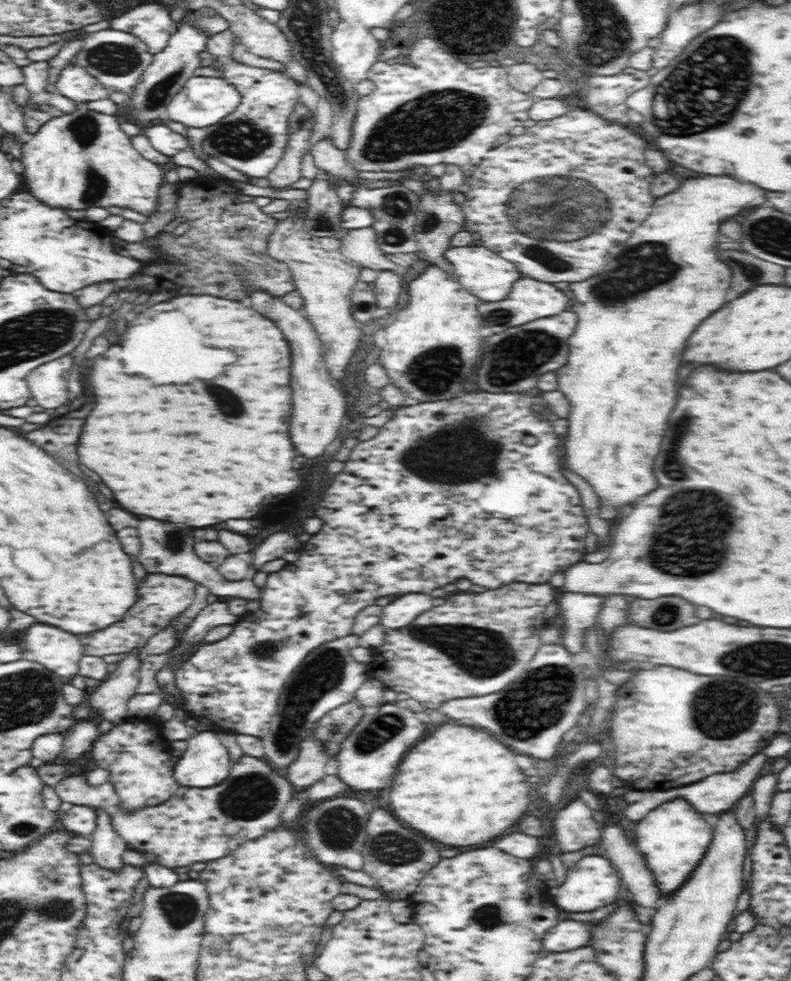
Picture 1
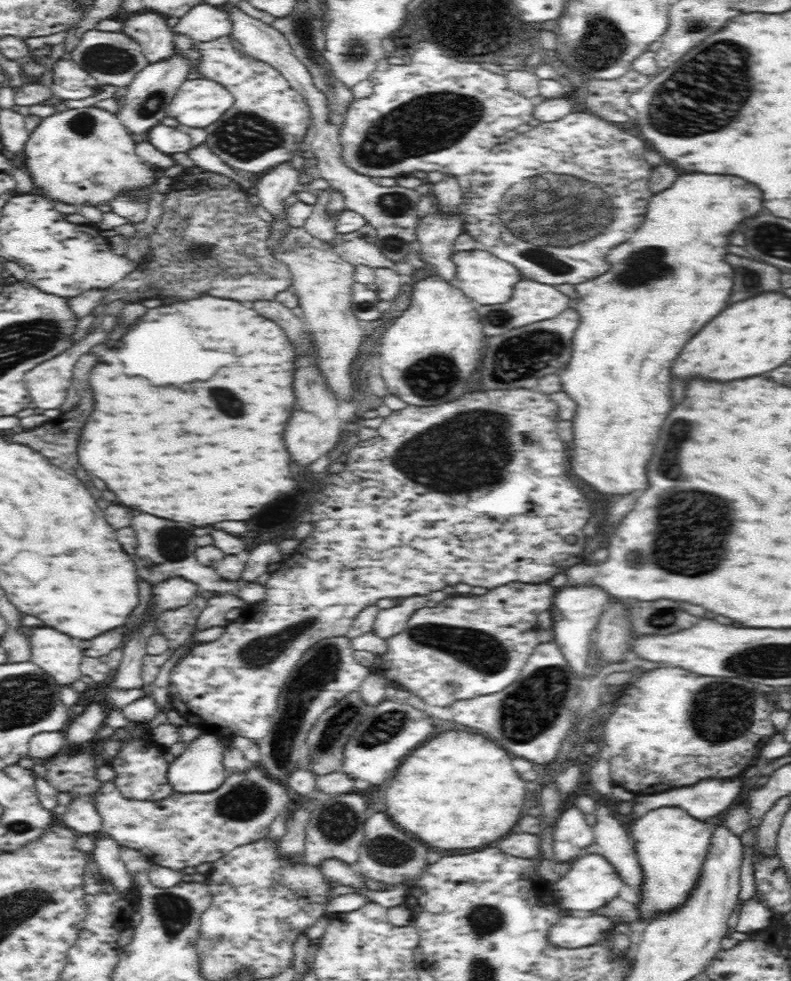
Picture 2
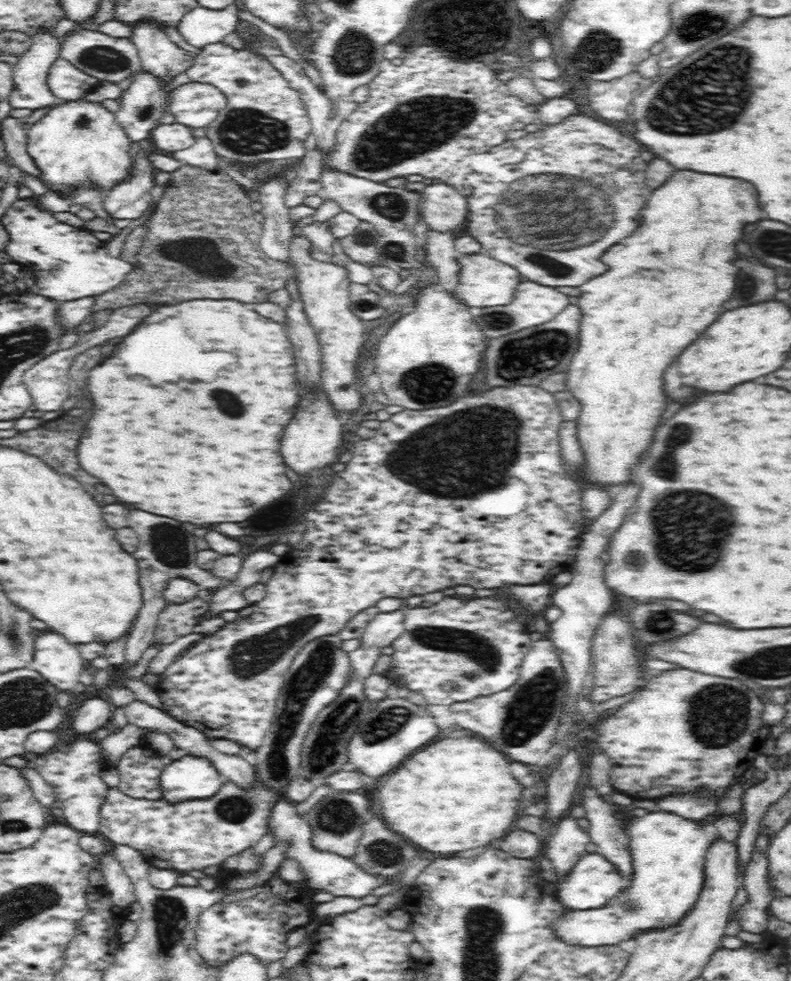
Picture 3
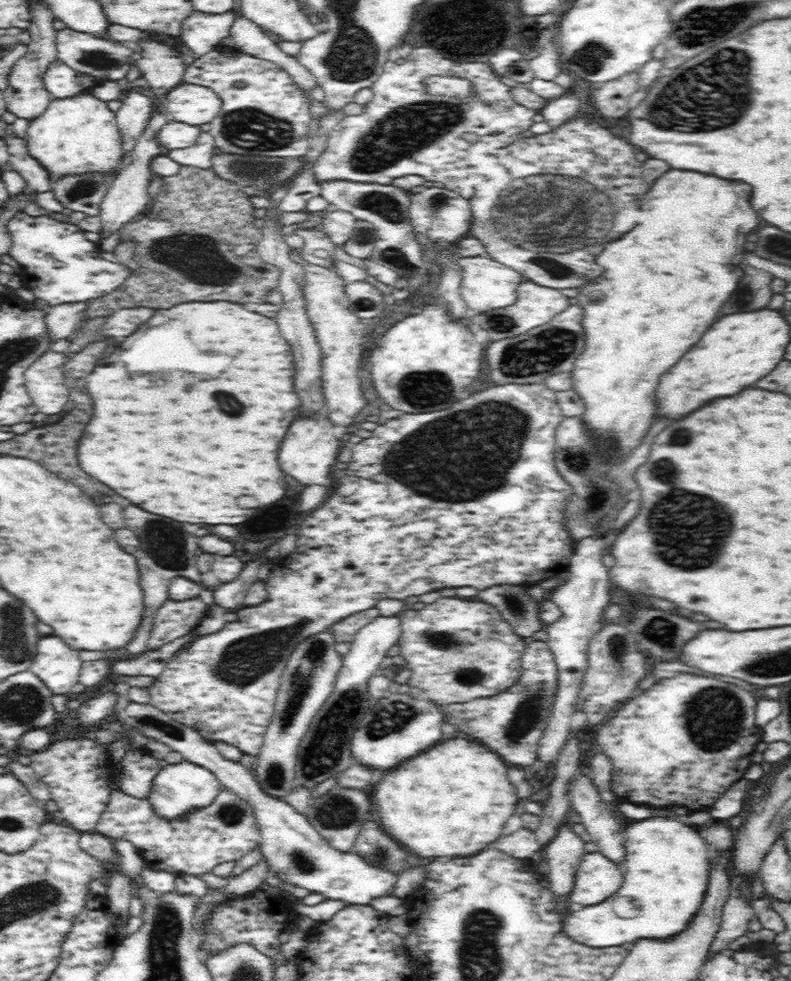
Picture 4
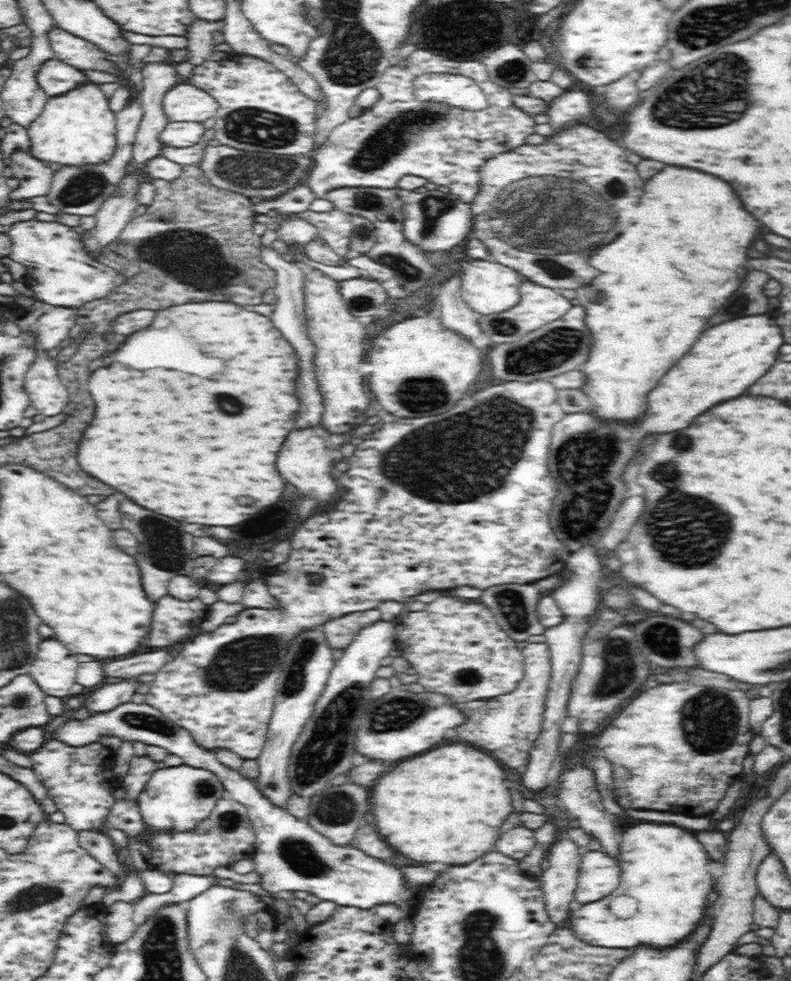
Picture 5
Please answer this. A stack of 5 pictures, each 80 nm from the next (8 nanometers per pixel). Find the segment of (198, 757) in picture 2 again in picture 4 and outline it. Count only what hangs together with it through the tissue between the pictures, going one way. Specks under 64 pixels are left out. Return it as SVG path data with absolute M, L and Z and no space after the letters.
M183 760L180 763L168 764L158 771L145 799L158 818L166 822L178 822L178 820L184 820L202 808L211 806L223 789L213 772L208 771L207 768L198 768L196 764L191 762L188 764Z

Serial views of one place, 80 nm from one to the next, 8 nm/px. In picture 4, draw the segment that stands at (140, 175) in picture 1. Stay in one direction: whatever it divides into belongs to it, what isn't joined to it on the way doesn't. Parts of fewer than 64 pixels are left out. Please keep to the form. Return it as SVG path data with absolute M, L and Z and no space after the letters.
M92 89L76 93L74 96L52 99L45 112L30 121L27 130L27 150L42 166L51 173L52 180L66 174L86 174L86 172L117 172L122 163L122 139L118 129L117 117L109 109L107 102L96 98Z

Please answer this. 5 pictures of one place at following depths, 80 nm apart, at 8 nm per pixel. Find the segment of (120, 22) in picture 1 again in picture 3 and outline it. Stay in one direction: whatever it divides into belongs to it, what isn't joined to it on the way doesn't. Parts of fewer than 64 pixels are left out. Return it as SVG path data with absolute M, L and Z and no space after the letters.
M134 24L130 39L137 48L141 71L159 80L163 86L170 86L176 76L184 74L192 66L195 56L170 41L157 24Z

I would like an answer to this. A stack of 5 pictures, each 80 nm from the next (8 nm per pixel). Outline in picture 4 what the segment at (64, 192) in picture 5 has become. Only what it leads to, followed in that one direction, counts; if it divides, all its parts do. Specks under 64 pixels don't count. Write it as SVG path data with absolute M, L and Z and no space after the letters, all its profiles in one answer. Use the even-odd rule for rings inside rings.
M132 87L126 90L123 94L123 105L115 113L115 120L120 130L120 139L122 139L122 154L126 156L135 148L138 136L142 134L142 130L146 128L150 114L154 110L153 100L150 97L142 94ZM115 170L110 172L86 172L86 174L66 174L52 180L52 192L65 212L83 212L86 216L98 214L108 186L117 177Z

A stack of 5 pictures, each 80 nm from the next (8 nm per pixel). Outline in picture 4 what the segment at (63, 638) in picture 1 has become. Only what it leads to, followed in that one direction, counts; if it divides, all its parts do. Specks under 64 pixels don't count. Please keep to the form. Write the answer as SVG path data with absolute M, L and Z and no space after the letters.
M44 636L38 640L36 656L30 671L45 684L52 694L68 694L79 682L82 661L78 651L66 646L57 636Z

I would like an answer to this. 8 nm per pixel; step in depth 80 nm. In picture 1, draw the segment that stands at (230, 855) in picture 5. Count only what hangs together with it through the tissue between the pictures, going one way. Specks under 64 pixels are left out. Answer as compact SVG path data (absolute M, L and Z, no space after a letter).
M244 755L240 762L230 766L229 777L212 788L179 788L179 794L157 805L144 805L126 809L116 787L110 781L92 786L86 776L63 778L54 787L61 802L86 805L103 811L109 818L112 830L123 840L128 848L156 856L158 864L169 869L190 866L196 862L210 862L228 856L236 847L256 840L266 832L277 828L281 812L293 798L293 786L280 776L265 760Z

